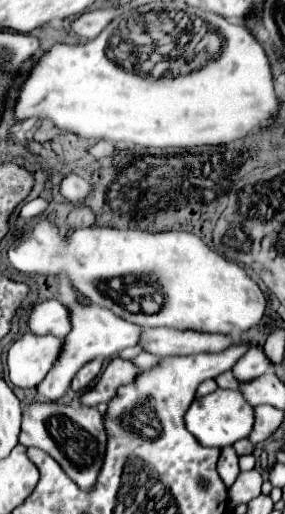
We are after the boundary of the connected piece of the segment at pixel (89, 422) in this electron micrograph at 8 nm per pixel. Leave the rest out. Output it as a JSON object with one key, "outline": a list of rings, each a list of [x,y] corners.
{"outline":[[[30,403],[22,421],[20,443],[26,447],[38,447],[54,457],[64,473],[82,489],[90,491],[96,485],[98,473],[102,471],[102,461],[106,453],[106,429],[104,419],[96,407],[86,405],[50,405],[50,403]]]}

